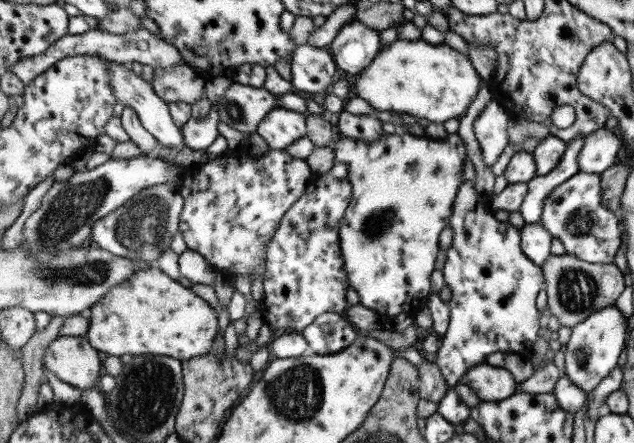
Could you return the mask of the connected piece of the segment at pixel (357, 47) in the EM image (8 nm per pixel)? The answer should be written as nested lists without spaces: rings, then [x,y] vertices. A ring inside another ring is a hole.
[[[355,19],[343,26],[328,48],[338,69],[357,76],[383,49],[381,32]]]

